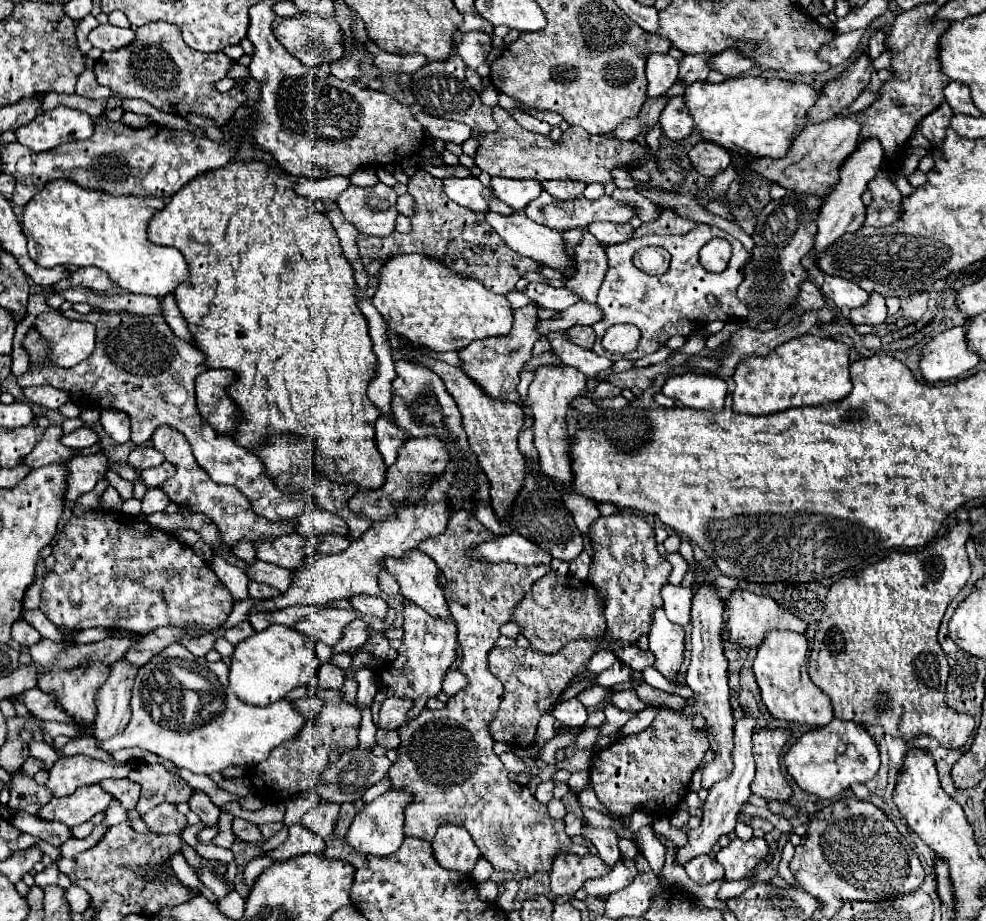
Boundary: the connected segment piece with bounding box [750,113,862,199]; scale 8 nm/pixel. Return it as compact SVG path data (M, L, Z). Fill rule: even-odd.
M838 113L828 121L808 125L806 131L802 131L794 139L792 149L788 151L786 157L782 157L782 159L754 159L754 161L750 161L750 167L756 173L764 175L766 179L780 183L784 187L790 187L792 191L816 193L826 199L830 187L838 181L838 167L850 155L850 151L854 151L854 147L858 145L860 129L862 129L862 123L858 119L850 119L844 113Z

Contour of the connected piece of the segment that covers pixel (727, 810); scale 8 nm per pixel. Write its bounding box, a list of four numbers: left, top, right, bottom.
[676,713,756,865]

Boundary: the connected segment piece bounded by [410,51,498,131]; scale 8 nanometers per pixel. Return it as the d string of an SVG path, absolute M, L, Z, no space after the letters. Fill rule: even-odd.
M454 51L448 59L432 61L412 73L410 91L416 97L416 105L434 117L466 123L472 127L472 131L496 131L498 125L492 121L492 109L480 101L480 95L470 87L466 81L466 67L462 63L462 57Z

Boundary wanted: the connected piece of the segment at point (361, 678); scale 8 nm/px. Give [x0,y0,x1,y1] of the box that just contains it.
[356,667,378,705]

